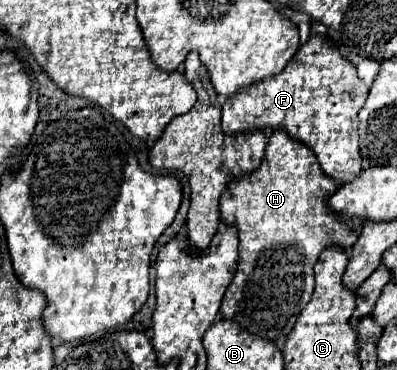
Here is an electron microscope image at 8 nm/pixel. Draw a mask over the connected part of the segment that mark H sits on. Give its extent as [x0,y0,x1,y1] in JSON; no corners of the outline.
[220,130,362,342]

